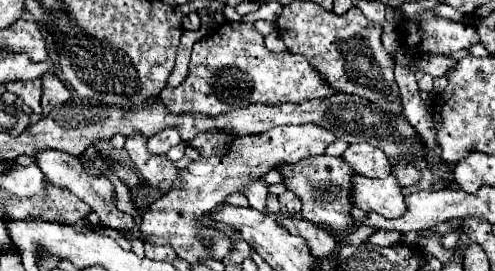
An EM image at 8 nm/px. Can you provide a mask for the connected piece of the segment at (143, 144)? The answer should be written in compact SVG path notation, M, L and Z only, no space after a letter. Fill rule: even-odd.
M144 135L126 137L124 149L150 187L162 195L174 189L174 181L180 177L180 169L166 155L152 155L148 151L148 139L144 139Z

